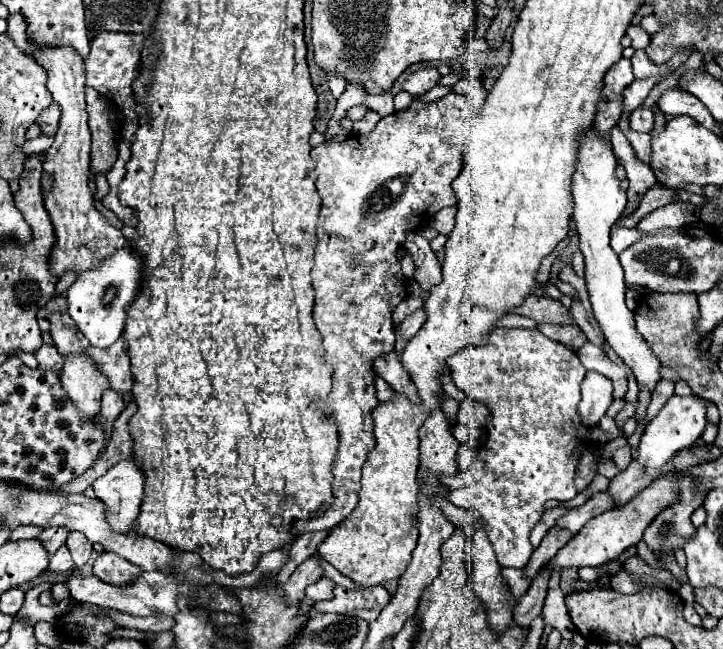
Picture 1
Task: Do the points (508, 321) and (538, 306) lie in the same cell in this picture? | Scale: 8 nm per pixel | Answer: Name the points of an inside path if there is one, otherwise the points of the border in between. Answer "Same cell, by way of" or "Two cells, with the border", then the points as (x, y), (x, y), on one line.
Two cells, with the border (513, 313), (525, 315), (526, 317), (531, 317), (532, 319), (535, 319), (539, 324)

